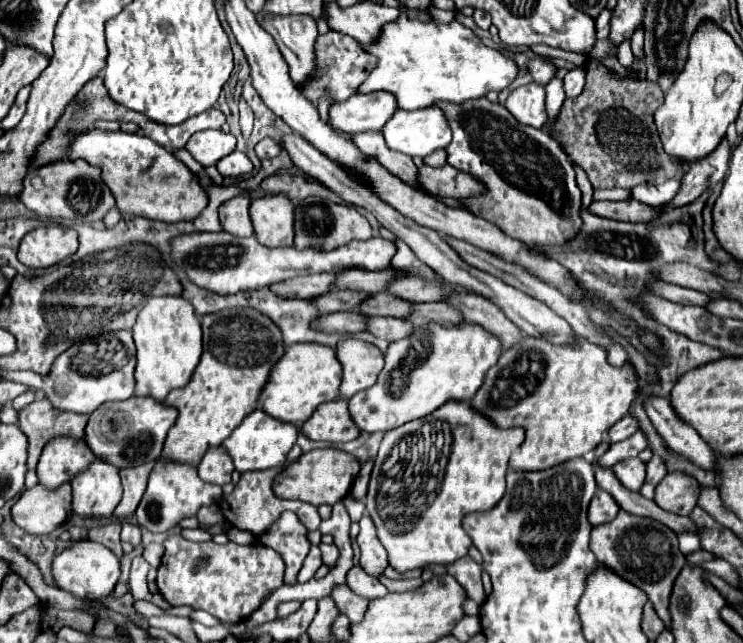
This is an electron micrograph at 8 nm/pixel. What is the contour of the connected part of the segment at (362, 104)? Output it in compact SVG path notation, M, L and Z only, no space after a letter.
M388 93L352 95L342 103L330 105L328 123L332 129L338 129L342 133L380 131L384 127L384 121L388 121L396 109L396 99Z

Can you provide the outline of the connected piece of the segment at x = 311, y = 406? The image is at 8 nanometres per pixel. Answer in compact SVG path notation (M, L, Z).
M296 343L288 345L282 361L278 361L270 373L268 385L260 393L260 407L278 421L302 425L314 413L320 403L338 399L338 387L342 383L342 365L336 359L334 349L320 343Z

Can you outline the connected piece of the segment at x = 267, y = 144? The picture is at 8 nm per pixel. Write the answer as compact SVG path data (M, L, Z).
M262 139L262 141L254 147L254 151L256 151L256 155L258 155L260 159L272 159L272 157L276 157L276 155L282 151L282 145L276 143L276 141L272 141L272 139Z

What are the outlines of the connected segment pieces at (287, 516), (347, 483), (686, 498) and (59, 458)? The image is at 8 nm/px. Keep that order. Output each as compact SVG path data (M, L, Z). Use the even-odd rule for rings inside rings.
M284 513L280 521L274 523L272 531L266 533L266 537L260 539L266 547L272 547L286 563L284 581L288 585L296 583L296 575L310 551L310 543L306 539L304 525L300 525L298 517L294 513Z
M316 449L316 451L304 453L298 461L290 463L274 479L274 493L280 499L298 499L314 507L324 503L334 505L348 495L348 489L352 487L358 473L360 473L360 461L354 455L344 453L340 449Z
M668 473L656 487L654 501L664 511L676 515L690 515L696 507L696 493L692 493L692 475L688 473Z
M54 437L44 445L38 461L38 479L46 487L58 487L70 481L76 473L84 471L94 461L92 449L84 439L74 437Z

